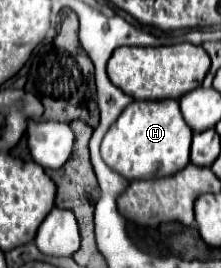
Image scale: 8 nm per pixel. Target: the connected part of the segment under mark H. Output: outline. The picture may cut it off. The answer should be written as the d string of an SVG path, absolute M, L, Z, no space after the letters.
M177 99L133 101L103 137L101 157L113 171L125 175L129 181L173 175L173 171L181 171L181 167L189 163L191 135L193 131L185 123Z

